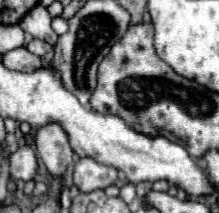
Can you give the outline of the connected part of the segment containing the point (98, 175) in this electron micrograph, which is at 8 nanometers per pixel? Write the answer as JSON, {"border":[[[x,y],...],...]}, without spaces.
{"border":[[[79,158],[73,168],[73,184],[79,192],[93,192],[117,182],[117,168],[97,164],[91,158]]]}

